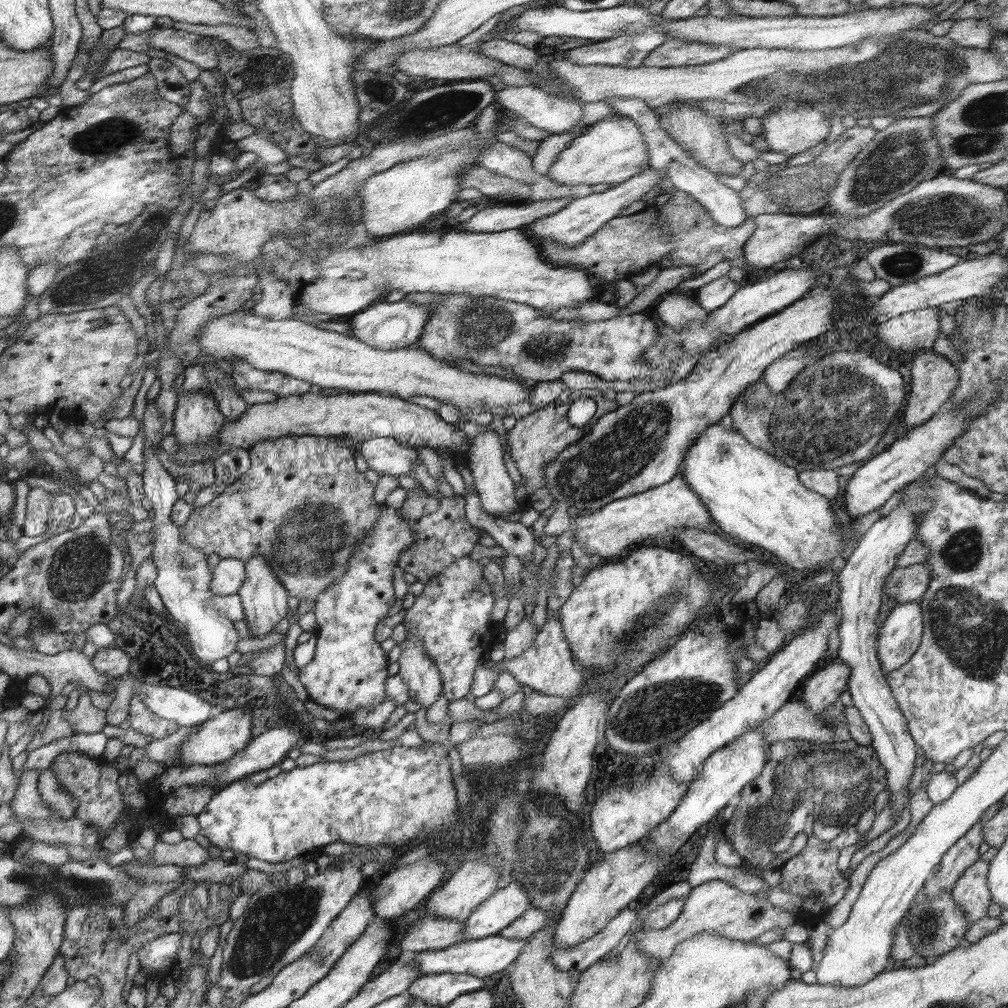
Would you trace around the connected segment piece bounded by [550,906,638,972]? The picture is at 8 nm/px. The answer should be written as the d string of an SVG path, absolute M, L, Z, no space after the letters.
M628 906L612 918L604 930L588 941L580 942L580 945L568 947L568 949L553 948L550 958L552 964L560 970L582 972L591 965L604 960L622 942L622 938L637 926L637 914L638 912Z

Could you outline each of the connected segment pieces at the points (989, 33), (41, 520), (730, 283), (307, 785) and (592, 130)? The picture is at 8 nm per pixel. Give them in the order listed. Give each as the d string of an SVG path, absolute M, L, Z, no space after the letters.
M959 20L948 32L948 38L956 45L968 48L988 49L991 46L994 32L988 21Z
M31 488L27 494L26 519L22 527L24 536L40 536L47 532L52 494L42 488Z
M723 275L698 288L694 296L710 312L722 308L738 289L738 283L730 276Z
M432 743L426 747L396 745L348 761L319 761L304 768L296 766L260 784L252 783L250 778L236 780L224 790L217 790L197 819L201 828L199 834L208 838L211 845L230 848L240 859L254 857L276 864L287 860L303 861L308 851L334 842L402 848L420 840L440 838L456 822L456 810L456 790L446 750L440 743Z
M610 116L598 120L589 129L574 137L563 150L546 175L562 186L590 186L620 184L641 173L642 167L651 162L651 154L643 132L635 120Z

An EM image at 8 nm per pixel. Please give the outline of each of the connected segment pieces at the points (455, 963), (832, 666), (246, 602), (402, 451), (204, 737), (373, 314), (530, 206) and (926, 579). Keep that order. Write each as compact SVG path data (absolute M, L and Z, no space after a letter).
M498 935L480 938L477 940L467 940L452 944L448 948L436 950L436 952L418 952L414 954L412 961L418 965L419 972L422 975L440 974L440 973L454 973L454 974L470 974L476 978L483 979L485 976L496 974L496 972L508 970L510 966L518 958L518 954L528 946L528 940L510 940L504 939Z
M837 660L828 661L816 671L812 678L805 680L799 688L799 695L812 714L819 716L839 700L840 693L847 688L850 669Z
M255 554L248 562L245 562L246 580L238 595L241 598L243 613L248 622L248 628L254 638L264 637L268 632L272 632L274 626L278 626L288 614L288 590L284 589L280 579L276 577L276 572L271 568L269 562L261 555Z
M372 438L360 443L358 450L365 467L380 475L388 474L396 478L401 475L413 477L415 462L420 458L414 448L403 446L394 438Z
M248 707L227 709L212 720L202 725L202 730L196 731L185 738L179 750L179 764L163 763L165 768L194 766L196 764L218 765L227 761L235 754L241 753L245 746L254 738L252 732L252 714Z
M404 298L391 303L381 300L362 312L352 315L349 325L351 334L360 339L360 342L366 342L368 346L378 347L382 350L406 348L417 343L423 326L432 313L433 306L420 306Z
M562 196L555 199L528 200L517 205L492 202L489 206L477 211L470 220L457 223L455 229L479 233L518 229L520 226L560 212L572 201L572 197Z
M924 562L907 567L896 566L887 579L884 595L893 598L897 604L920 600L932 580L929 566Z

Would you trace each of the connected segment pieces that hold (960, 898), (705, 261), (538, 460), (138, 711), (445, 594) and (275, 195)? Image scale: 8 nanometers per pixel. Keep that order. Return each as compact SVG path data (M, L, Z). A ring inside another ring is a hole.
M976 861L969 866L951 888L954 902L966 912L966 921L970 925L976 920L987 917L988 906L992 904L992 895L987 883L988 861Z
M677 190L664 204L653 203L635 214L612 218L578 246L562 246L549 238L541 239L540 245L549 263L579 267L604 283L623 278L629 280L638 269L654 266L662 269L661 261L671 257L672 267L693 266L693 276L690 278L693 279L718 262L742 257L744 246L755 226L755 217L752 216L739 227L722 226L714 222L711 214L693 196Z
M582 389L579 392L573 391L570 398L571 398L570 403L550 404L550 405L545 406L544 408L541 408L541 409L534 409L532 411L532 413L530 413L527 417L523 417L523 418L518 419L516 421L515 426L511 430L506 430L506 441L508 441L508 448L510 448L510 456L512 457L512 460L516 463L516 467L518 467L518 472L520 472L520 475L522 475L522 478L524 479L524 486L518 486L518 488L516 488L516 494L515 494L516 501L518 501L518 504L521 504L521 506L522 506L522 500L528 499L530 496L530 493L533 493L533 492L537 491L538 489L545 488L544 485L546 485L546 482L544 482L544 469L546 469L546 466L548 466L548 463L554 461L554 459L556 459L556 457L558 457L558 455L560 455L560 453L562 453L562 451L567 450L568 447L575 444L576 442L579 442L582 438L584 438L589 433L591 433L592 427L596 424L596 421L598 421L600 417L602 417L605 414L608 414L609 412L612 412L613 410L616 410L619 407L618 403L616 403L615 400L608 400L608 399L604 398L604 395L602 394L601 391L594 390L594 389ZM579 396L591 398L592 400L597 401L597 406L598 406L597 411L594 413L594 416L589 420L588 423L586 423L583 427L580 427L580 428L578 428L577 426L572 426L572 424L570 424L570 422L568 422L568 419L567 419L567 410L569 409L570 403L572 401L575 401Z
M139 694L131 697L128 724L132 730L136 730L140 734L152 736L153 741L174 734L178 730L178 724L162 719L150 711L149 706L142 702Z
M464 556L460 560L454 561L451 565L432 578L432 581L425 584L426 587L420 596L415 597L413 605L406 610L403 624L408 630L408 639L418 637L423 640L425 651L435 660L441 670L443 679L443 694L448 701L464 699L470 692L474 669L480 663L484 663L483 656L488 653L494 644L498 644L498 628L490 623L494 597L490 591L490 583L484 579L482 568L478 561L472 557Z
M260 174L244 183L242 187L254 191L260 198L269 201L291 201L299 195L297 183L292 182L285 174Z

